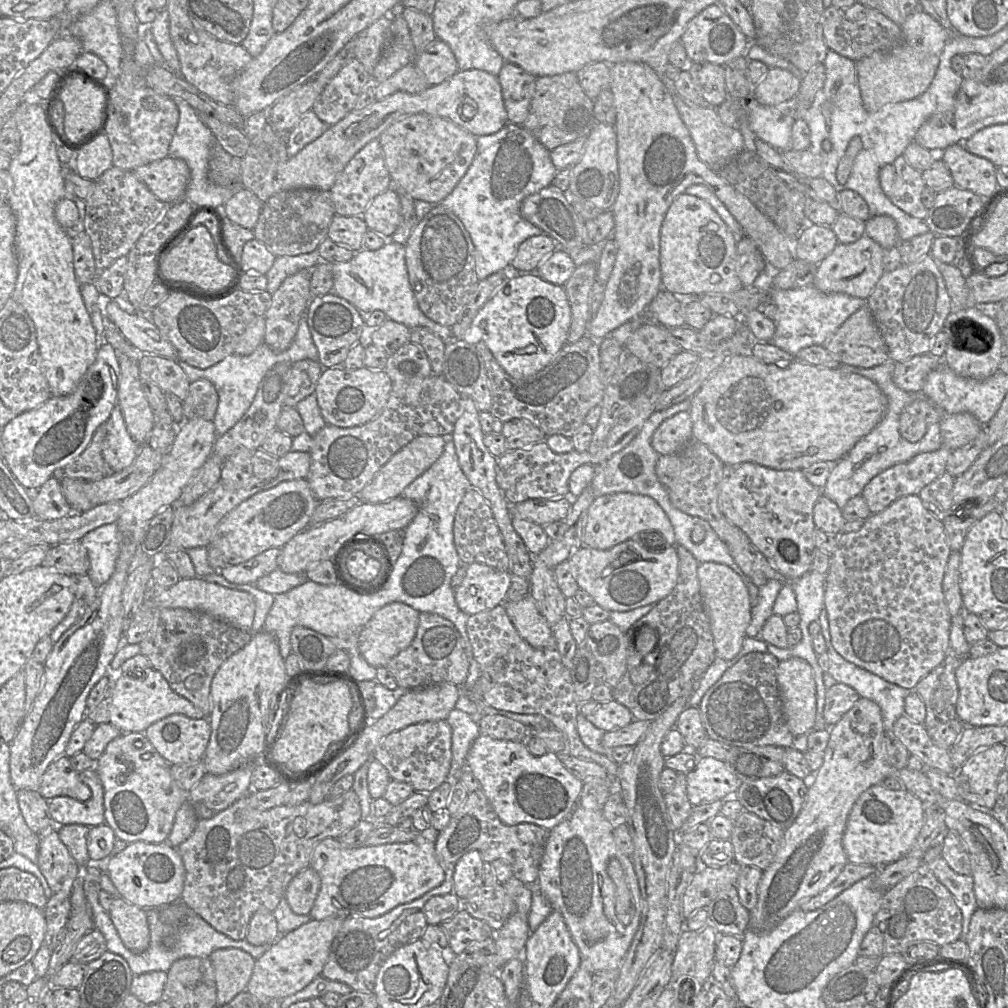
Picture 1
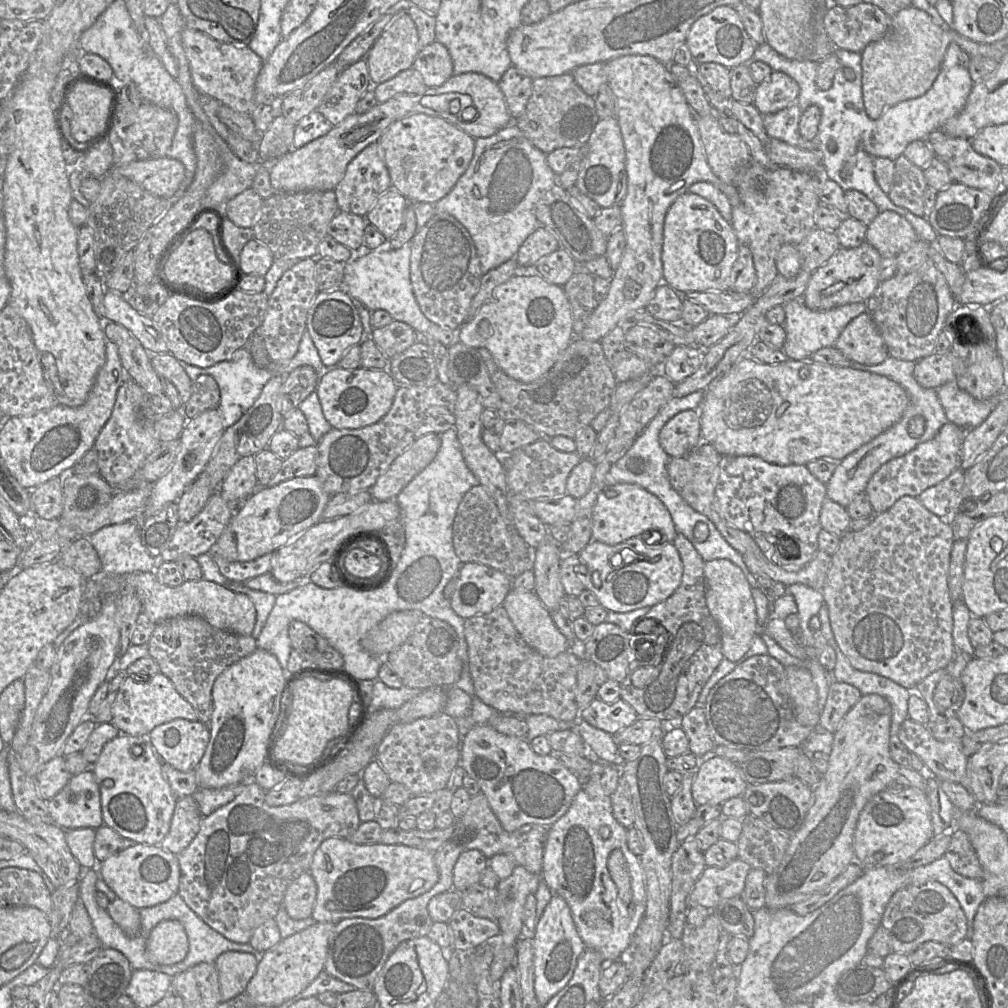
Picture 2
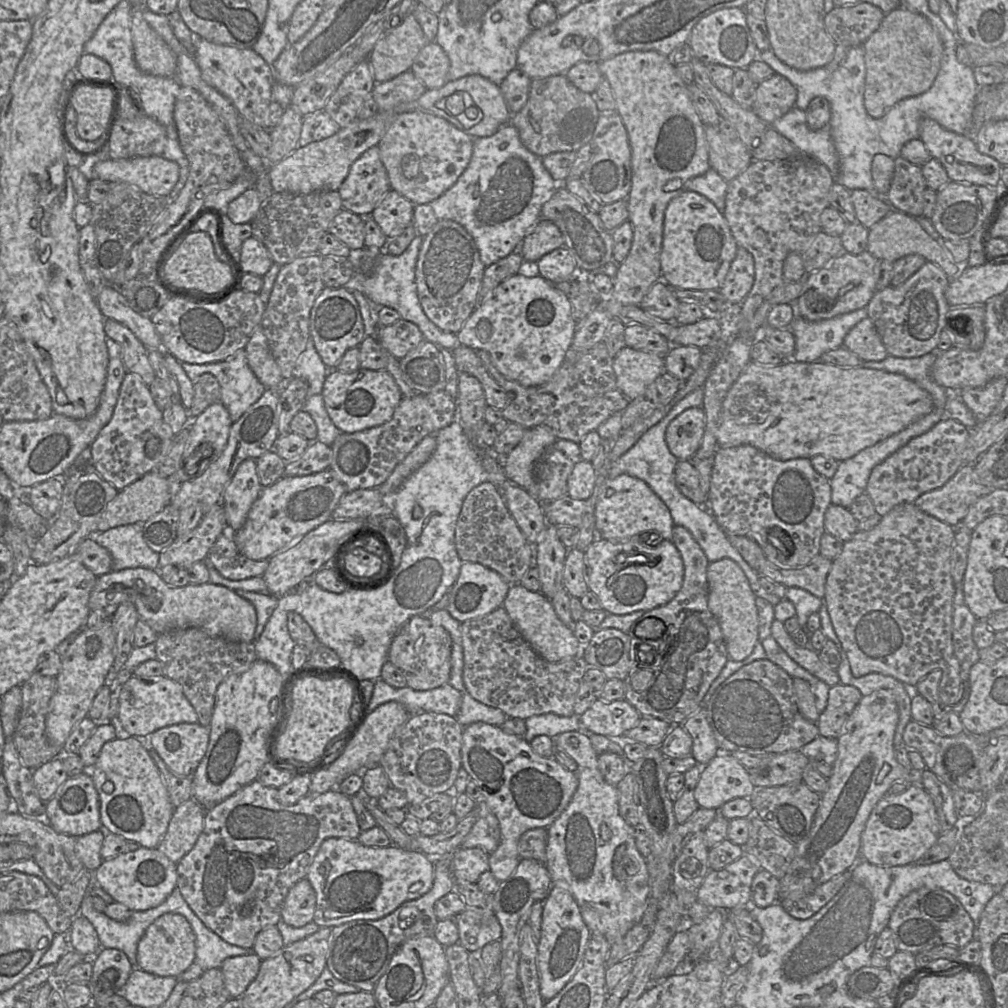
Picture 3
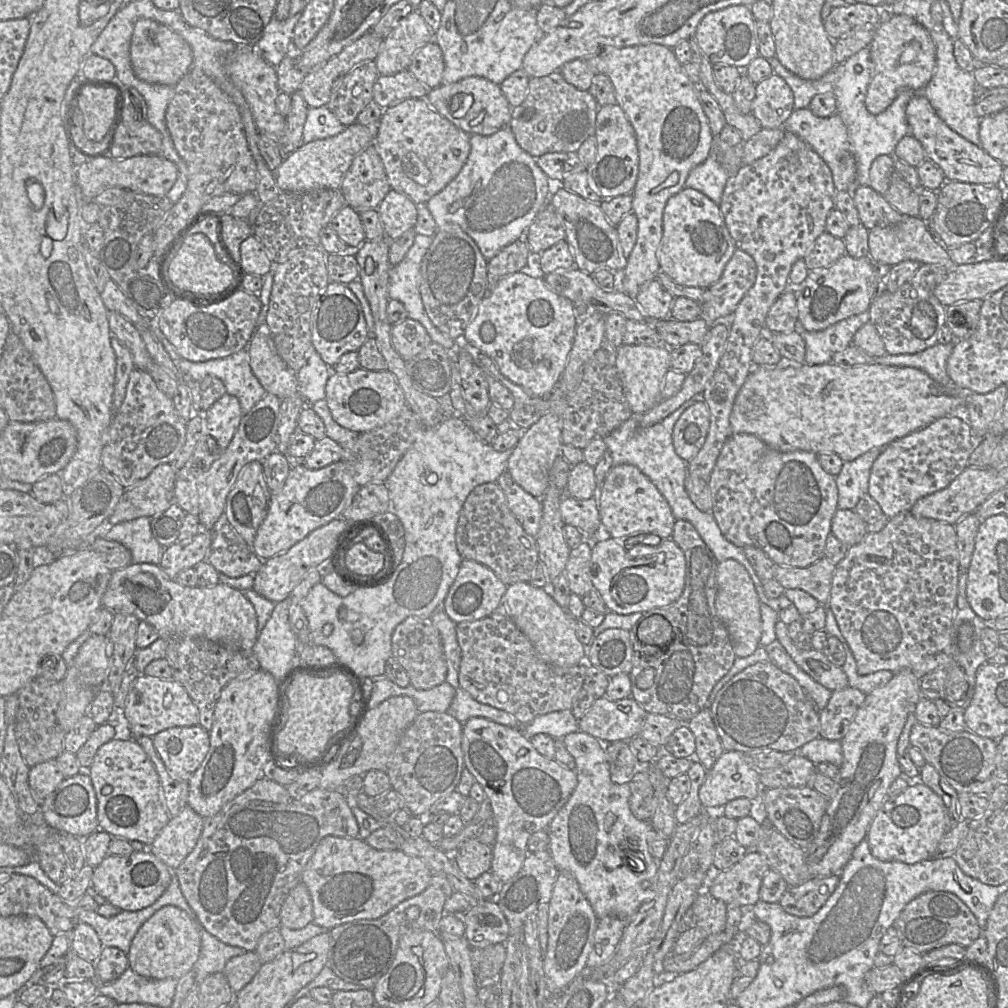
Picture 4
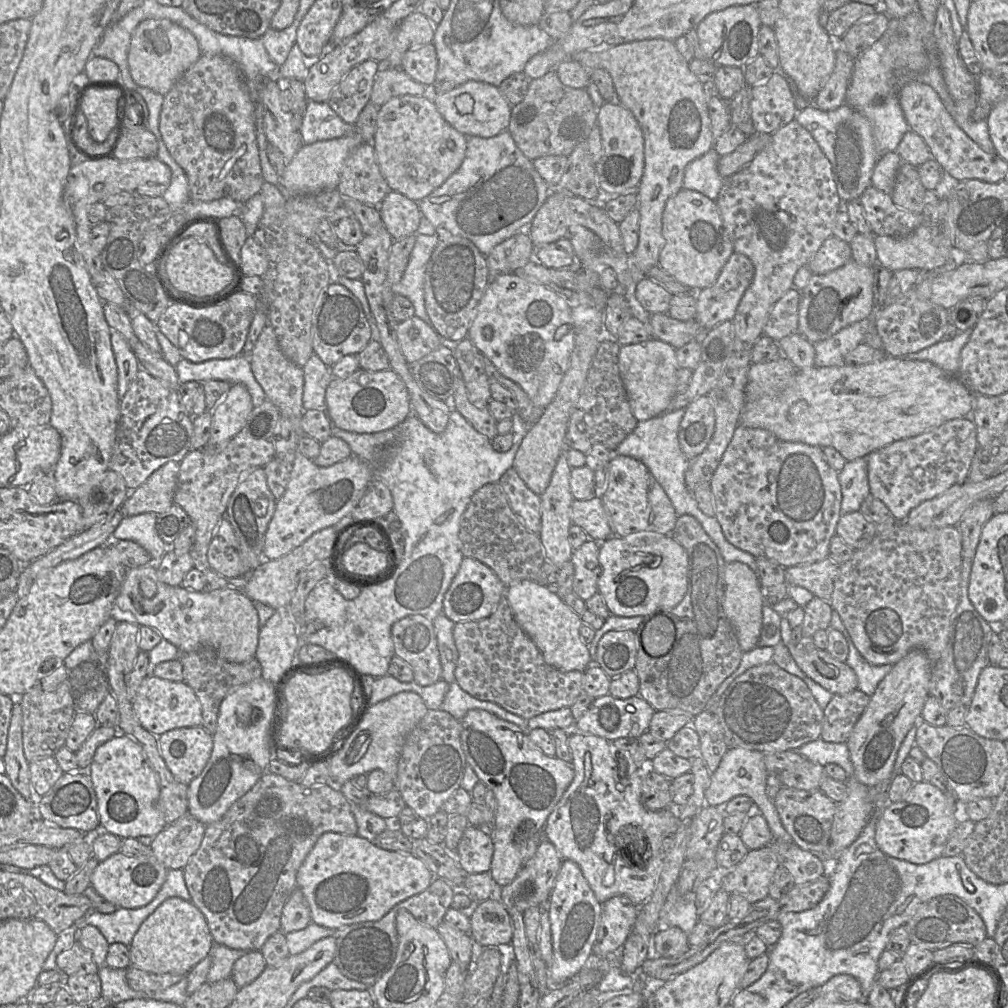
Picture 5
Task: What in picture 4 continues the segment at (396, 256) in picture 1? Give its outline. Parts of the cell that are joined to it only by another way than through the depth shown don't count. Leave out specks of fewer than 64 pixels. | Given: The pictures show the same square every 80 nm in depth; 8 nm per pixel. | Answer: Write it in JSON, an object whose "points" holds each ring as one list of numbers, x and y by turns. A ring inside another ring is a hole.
{"points":[[416,234,414,243,404,259,389,270,388,295,405,306,408,318,417,320,427,330,433,342,442,345,448,352,456,351,456,341,442,333,429,319,423,306,421,284,421,262,433,237]]}

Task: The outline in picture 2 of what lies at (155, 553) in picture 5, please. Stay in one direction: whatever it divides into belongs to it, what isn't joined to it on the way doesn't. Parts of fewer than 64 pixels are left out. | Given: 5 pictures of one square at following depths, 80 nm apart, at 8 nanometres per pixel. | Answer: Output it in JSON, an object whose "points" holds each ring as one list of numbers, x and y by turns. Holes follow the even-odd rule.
{"points":[[138,522,105,526,88,538,100,558,103,575,154,572,159,562,143,546]]}

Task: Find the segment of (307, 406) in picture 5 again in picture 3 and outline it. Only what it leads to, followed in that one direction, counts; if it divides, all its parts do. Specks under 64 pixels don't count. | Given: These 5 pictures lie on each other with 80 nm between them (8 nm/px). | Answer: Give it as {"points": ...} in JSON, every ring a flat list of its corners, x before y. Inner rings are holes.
{"points":[[310,336,306,349,301,353,296,362,292,375,295,378,305,379,308,382,308,398,316,394,321,394,326,377,335,371,338,371,336,366,327,367,323,363]]}

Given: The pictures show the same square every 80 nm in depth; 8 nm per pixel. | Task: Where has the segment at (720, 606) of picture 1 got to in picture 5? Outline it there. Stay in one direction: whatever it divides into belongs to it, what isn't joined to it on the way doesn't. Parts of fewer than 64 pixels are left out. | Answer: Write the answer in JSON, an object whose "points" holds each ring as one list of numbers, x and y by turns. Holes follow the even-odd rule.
{"points":[[730,562,725,567,723,610,734,627,741,650,745,653,758,646,763,622,764,589,757,573,742,562]]}

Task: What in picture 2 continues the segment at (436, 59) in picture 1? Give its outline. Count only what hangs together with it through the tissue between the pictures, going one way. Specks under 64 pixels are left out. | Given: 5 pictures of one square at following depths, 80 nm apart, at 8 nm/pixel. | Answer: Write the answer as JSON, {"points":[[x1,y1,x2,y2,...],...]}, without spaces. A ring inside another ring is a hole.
{"points":[[437,41,421,48,412,68,419,73,428,88,441,86,454,75,451,55,448,49]]}

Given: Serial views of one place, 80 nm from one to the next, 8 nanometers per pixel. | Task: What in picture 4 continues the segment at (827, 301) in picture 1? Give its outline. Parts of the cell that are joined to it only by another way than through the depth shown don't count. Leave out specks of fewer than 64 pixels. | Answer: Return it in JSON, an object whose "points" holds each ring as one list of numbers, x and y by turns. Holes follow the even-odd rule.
{"points":[[866,310,821,331,809,332,800,329,805,342,805,363,809,365,830,363,835,353,852,344,856,331,869,320,869,311]]}

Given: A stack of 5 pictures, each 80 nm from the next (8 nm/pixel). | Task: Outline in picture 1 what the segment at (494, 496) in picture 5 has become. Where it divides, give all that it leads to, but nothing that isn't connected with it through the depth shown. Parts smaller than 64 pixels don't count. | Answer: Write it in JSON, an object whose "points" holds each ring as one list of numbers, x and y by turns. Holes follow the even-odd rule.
{"points":[[470,488,458,506,453,534,455,547,462,564,481,563,500,571,509,571,509,559,502,534,491,507,477,489]]}

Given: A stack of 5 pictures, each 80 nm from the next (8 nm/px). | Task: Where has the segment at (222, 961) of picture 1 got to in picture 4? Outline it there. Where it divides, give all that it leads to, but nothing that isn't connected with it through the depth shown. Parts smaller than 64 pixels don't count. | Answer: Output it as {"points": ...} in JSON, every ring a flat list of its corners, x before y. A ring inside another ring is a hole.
{"points":[[251,951,229,959,223,973,230,988,236,994,252,981,261,966,261,959,256,952]]}

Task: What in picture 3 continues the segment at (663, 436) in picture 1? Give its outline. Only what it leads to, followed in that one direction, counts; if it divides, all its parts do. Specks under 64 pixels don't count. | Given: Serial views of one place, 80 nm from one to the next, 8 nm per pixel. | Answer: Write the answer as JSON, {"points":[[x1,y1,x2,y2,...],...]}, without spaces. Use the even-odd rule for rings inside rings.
{"points":[[702,407,684,410,670,422,665,432,665,441,670,452,678,460,689,460,699,449,706,426]]}

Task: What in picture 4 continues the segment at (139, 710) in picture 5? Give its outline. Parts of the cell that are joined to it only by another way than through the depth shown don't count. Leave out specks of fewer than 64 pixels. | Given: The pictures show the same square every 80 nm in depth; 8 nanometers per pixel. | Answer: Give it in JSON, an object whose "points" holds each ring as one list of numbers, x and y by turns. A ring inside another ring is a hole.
{"points":[[140,674,130,686,124,715,134,737,153,737,172,727,199,725,199,710,183,685,174,679,160,679,144,674]]}

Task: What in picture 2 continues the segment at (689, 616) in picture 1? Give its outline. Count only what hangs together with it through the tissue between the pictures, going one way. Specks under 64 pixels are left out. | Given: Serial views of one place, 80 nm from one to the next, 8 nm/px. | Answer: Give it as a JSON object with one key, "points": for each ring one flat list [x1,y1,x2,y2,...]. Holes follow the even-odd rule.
{"points":[[677,533,673,545,683,563,681,583,668,599,652,606,647,614,636,619,628,632,630,663,627,676,620,683,620,698,636,711,639,718,658,719,664,725,680,726,683,716,696,707,702,688,724,659,724,655,720,628,706,603,706,562,684,535],[645,619,657,620,669,633,669,643,657,667,657,676,645,687,636,688,631,680,633,672,644,668,643,662,652,661,642,659,641,654,639,656,638,642,643,642,645,637,637,637,636,628]]}

